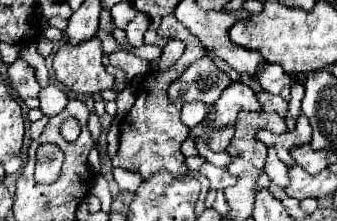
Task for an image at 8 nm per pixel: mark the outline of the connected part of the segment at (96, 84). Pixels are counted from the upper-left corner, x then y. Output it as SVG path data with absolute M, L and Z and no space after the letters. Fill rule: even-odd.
M99 37L81 45L61 45L53 59L55 81L77 95L93 95L111 89L115 77L109 75L101 63L103 51Z

